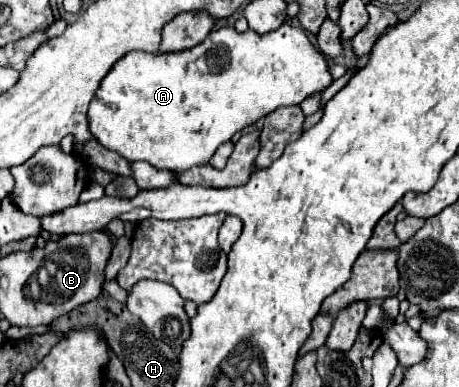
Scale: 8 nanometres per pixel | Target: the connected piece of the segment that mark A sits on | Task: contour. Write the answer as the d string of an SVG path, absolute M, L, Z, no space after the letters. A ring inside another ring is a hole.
M285 23L285 25L279 27L277 31L271 31L271 33L267 33L267 35L261 37L261 35L257 35L257 33L251 31L251 29L247 29L245 33L237 33L233 27L221 27L221 29L211 31L211 33L207 35L207 39L205 39L203 43L195 45L193 49L185 49L185 51L177 51L177 53L139 53L139 51L131 51L129 55L125 55L123 59L119 59L119 61L111 67L111 71L107 73L107 77L101 81L101 85L99 85L99 89L97 89L97 93L95 93L95 97L91 99L91 105L89 105L89 109L87 109L87 121L89 121L89 131L91 131L93 139L99 141L103 147L121 153L129 163L147 161L147 163L151 163L151 165L157 167L157 169L185 171L185 169L189 169L189 167L193 167L193 165L209 163L211 155L215 153L215 149L217 149L221 143L229 141L235 133L239 133L239 131L243 131L245 127L257 123L261 117L269 115L269 113L275 111L277 107L283 107L283 105L299 105L299 103L305 101L307 97L311 97L311 95L321 93L323 89L327 89L327 87L331 85L331 81L333 81L333 77L331 77L331 73L329 73L327 59L311 45L311 41L309 41L309 37L305 35L303 29L297 29L297 27L291 27L291 25ZM213 53L215 53L215 57L221 57L221 63L215 65L215 73L213 73L213 71L201 71L201 69L197 67L197 61L199 61L203 55L209 57L209 55L213 55Z

